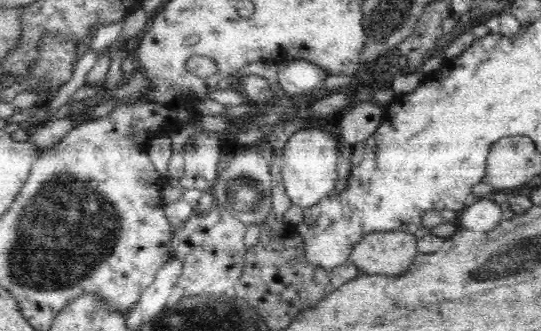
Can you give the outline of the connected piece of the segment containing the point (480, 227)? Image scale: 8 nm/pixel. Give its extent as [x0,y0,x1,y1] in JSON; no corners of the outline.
[456,196,503,233]

